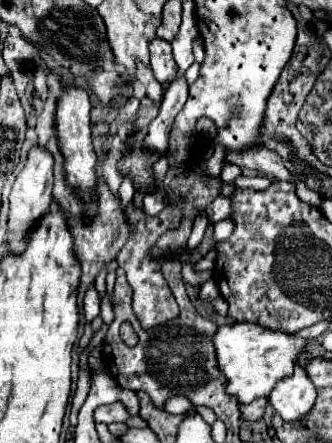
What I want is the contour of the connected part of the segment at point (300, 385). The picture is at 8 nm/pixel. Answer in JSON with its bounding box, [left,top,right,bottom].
[268,364,316,422]

